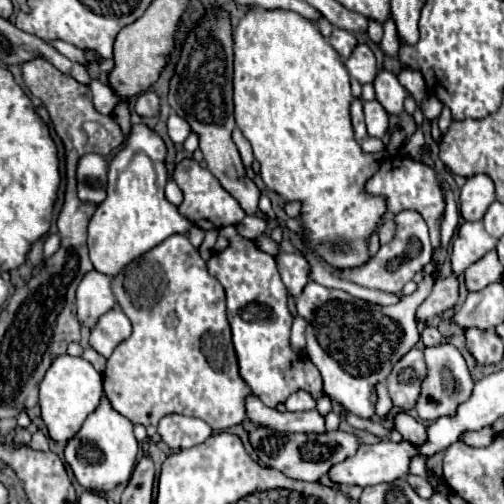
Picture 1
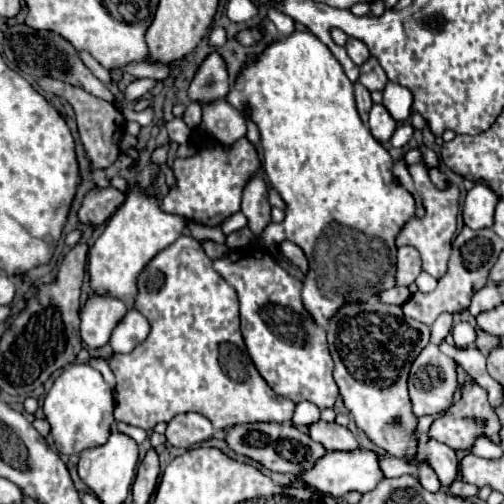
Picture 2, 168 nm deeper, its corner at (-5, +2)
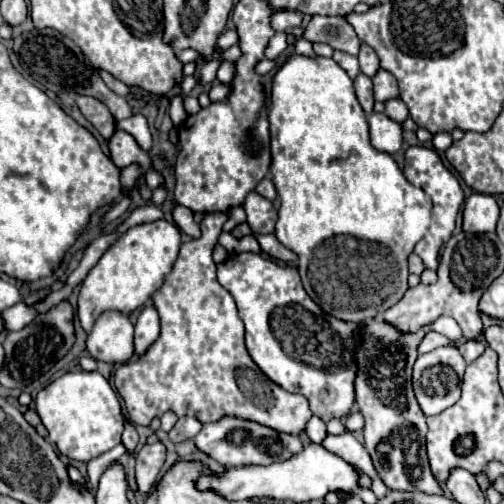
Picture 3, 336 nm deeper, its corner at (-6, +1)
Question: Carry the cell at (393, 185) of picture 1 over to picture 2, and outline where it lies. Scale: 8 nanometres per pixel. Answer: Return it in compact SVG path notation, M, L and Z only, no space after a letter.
M421 147L421 155L423 155L423 163L409 165L409 173L413 177L417 195L421 197L421 205L425 207L425 215L421 219L415 219L413 245L421 255L423 271L427 271L435 279L439 279L447 271L447 261L449 261L449 253L451 253L451 239L455 233L455 223L457 223L457 213L459 213L459 189L453 183L447 185L445 189L435 187L433 181L429 179L429 169L437 167L437 163L439 163L437 153L427 149L427 147Z

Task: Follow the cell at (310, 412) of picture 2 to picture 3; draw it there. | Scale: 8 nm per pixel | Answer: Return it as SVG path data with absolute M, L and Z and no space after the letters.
M312 416L312 418L308 420L308 424L306 424L306 434L308 434L308 438L310 438L312 442L320 444L320 442L324 440L324 436L326 436L326 424L324 424L320 418Z

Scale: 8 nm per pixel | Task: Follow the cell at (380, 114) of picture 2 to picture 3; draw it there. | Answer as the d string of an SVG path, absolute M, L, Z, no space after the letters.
M374 112L368 118L368 124L370 124L370 140L372 140L372 146L376 150L386 152L386 154L394 154L394 152L400 150L400 146L402 146L402 126L398 122L388 118L386 114Z

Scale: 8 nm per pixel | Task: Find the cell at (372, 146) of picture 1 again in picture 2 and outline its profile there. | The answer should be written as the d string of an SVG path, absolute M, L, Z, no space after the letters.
M399 125L397 131L395 131L395 135L391 137L389 145L393 145L393 147L403 147L403 145L411 139L411 135L413 135L413 127L411 127L411 125Z

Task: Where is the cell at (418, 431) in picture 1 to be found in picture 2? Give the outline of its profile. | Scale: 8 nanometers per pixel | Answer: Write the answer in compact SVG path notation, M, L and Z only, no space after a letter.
M419 439L419 455L425 455L431 461L431 467L437 471L443 487L451 487L451 483L459 475L459 461L451 447L437 441Z

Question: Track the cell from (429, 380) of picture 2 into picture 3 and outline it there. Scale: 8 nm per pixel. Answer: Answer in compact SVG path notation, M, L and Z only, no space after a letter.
M452 344L444 346L444 348L436 348L432 352L426 352L426 354L418 356L418 360L414 364L414 378L412 378L412 382L414 382L416 400L418 400L418 404L420 404L420 408L422 408L422 412L426 416L440 414L446 408L450 408L454 402L458 402L464 368L466 368L466 362L460 356L458 348L452 346Z

